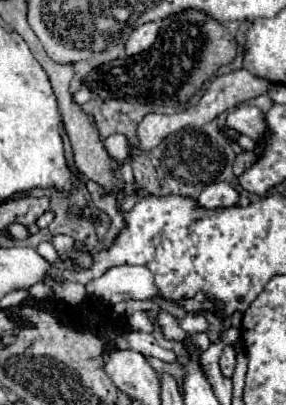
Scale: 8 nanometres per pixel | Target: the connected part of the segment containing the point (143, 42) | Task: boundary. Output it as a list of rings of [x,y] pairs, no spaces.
[[[143,24],[143,26],[135,28],[133,34],[129,36],[129,42],[125,44],[127,56],[135,56],[135,54],[143,52],[145,48],[149,48],[153,44],[153,40],[157,38],[157,32],[159,32],[157,24]]]

